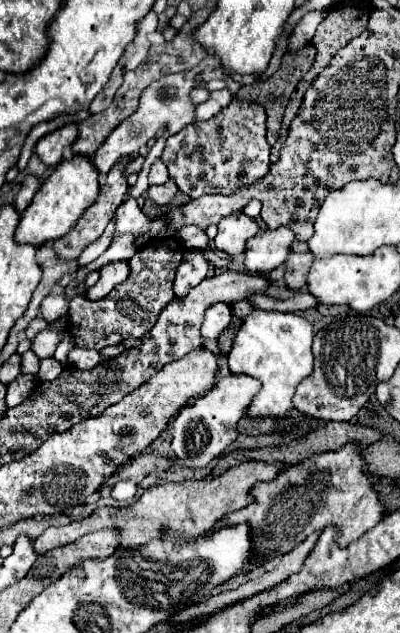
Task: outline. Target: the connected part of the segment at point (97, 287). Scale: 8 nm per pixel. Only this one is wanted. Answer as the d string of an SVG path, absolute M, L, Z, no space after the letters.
M128 262L108 264L108 266L104 266L104 268L100 270L100 280L98 280L90 290L86 290L84 296L86 296L88 300L100 300L100 298L108 296L114 286L118 286L120 282L124 282L124 280L128 278L128 274L130 274Z

